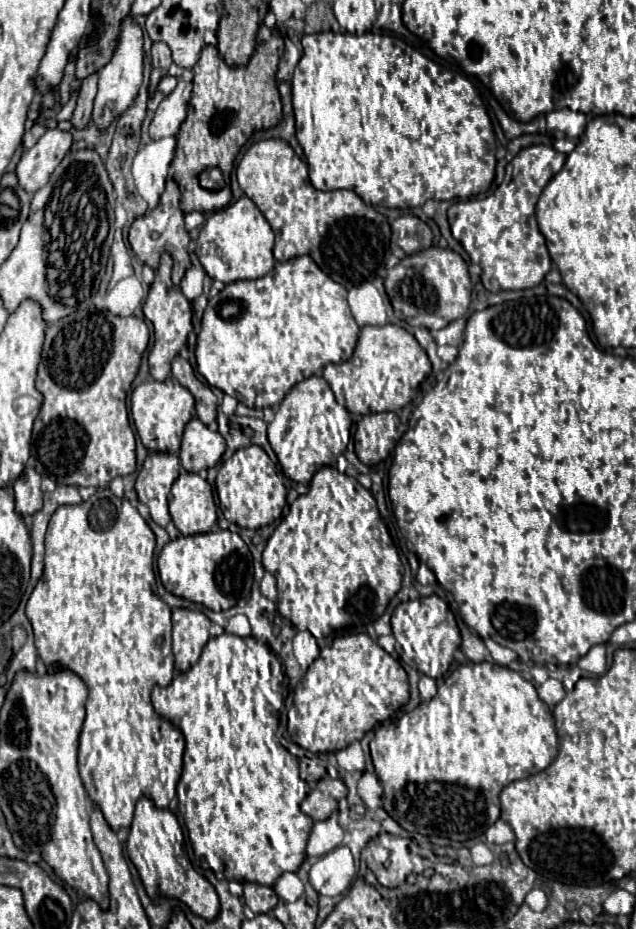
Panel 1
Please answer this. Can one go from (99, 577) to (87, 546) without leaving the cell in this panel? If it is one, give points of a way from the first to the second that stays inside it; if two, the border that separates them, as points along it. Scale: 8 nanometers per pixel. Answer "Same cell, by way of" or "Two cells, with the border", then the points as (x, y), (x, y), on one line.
Same cell, by way of (93, 573)

